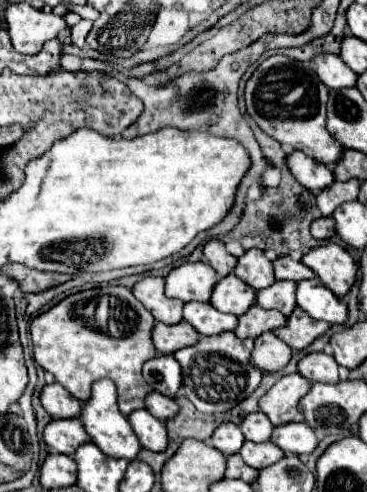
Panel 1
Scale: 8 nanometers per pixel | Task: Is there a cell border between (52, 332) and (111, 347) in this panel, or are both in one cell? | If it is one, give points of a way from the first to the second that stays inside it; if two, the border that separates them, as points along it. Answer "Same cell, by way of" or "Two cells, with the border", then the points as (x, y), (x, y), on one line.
Same cell, by way of (81, 341)

